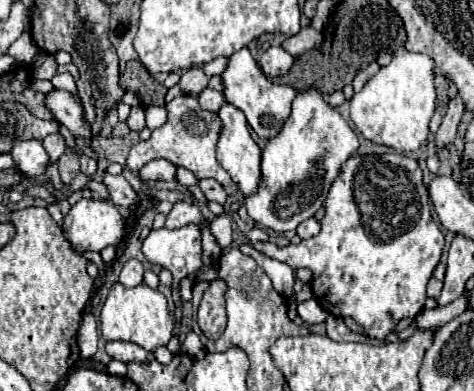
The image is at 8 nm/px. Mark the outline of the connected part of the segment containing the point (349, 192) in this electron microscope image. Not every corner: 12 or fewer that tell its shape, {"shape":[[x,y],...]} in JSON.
{"shape":[[354,154],[320,234],[252,248],[382,340],[444,234],[414,158]]}

